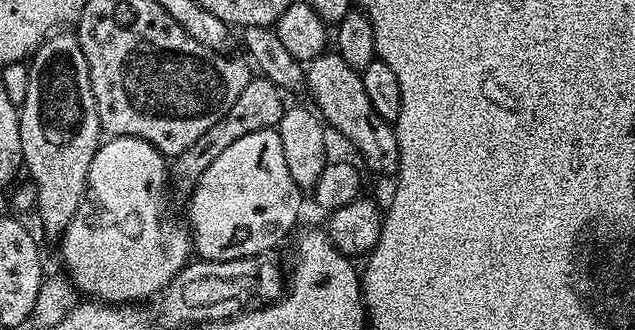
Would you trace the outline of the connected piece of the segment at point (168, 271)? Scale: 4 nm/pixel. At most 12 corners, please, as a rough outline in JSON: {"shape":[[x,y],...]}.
{"shape":[[112,136],[90,164],[100,211],[58,242],[81,295],[136,304],[188,265],[164,218],[170,166]]}

